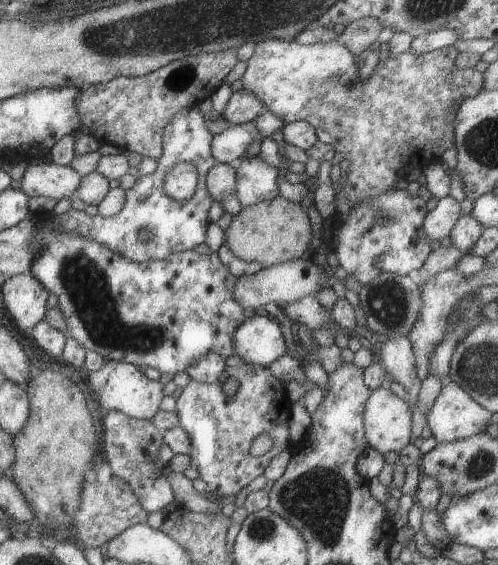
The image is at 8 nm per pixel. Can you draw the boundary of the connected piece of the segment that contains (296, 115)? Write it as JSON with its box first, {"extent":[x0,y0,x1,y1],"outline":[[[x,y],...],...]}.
{"extent":[239,38,482,208],"outline":[[[270,38],[270,40],[264,40],[264,42],[254,44],[253,53],[245,62],[245,71],[239,80],[242,83],[242,89],[246,90],[246,92],[250,92],[250,94],[254,94],[263,104],[264,108],[272,112],[272,114],[275,114],[276,118],[280,118],[284,124],[296,122],[298,120],[308,122],[308,124],[314,128],[318,141],[330,145],[335,152],[338,152],[344,159],[348,160],[348,169],[345,171],[346,180],[344,180],[341,188],[344,190],[348,205],[350,208],[353,208],[358,202],[370,200],[370,198],[382,194],[384,190],[390,190],[390,188],[394,189],[394,184],[396,184],[400,178],[405,178],[406,175],[414,169],[422,171],[422,168],[428,166],[434,159],[440,160],[441,154],[447,148],[454,145],[452,122],[455,122],[455,113],[452,112],[450,106],[452,106],[452,104],[460,104],[462,98],[466,99],[467,97],[472,97],[482,90],[482,73],[473,68],[456,68],[456,66],[454,66],[456,54],[456,50],[452,47],[440,48],[420,54],[412,52],[410,48],[406,52],[400,54],[390,54],[390,56],[387,56],[382,62],[377,62],[372,70],[372,74],[365,80],[362,80],[362,78],[358,76],[360,58],[355,57],[343,44],[339,44],[337,40],[330,40],[326,43],[320,42],[311,45],[301,45],[294,40],[288,41]]]}

